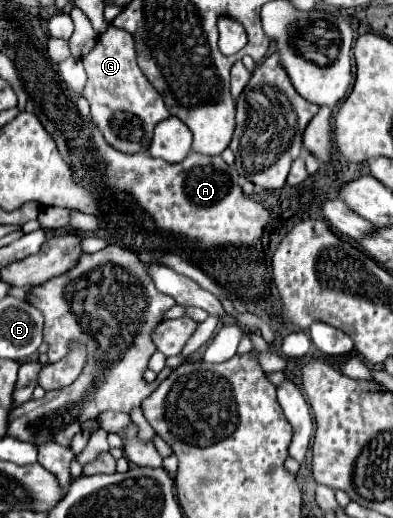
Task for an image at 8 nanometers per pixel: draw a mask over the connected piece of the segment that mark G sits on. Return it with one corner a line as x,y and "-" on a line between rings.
109,27
99,35
97,45
81,59
87,73
87,87
83,97
91,103
91,117
105,141
123,153
145,151
153,137
153,127
169,117
159,91
143,77
137,65
135,43
131,33

